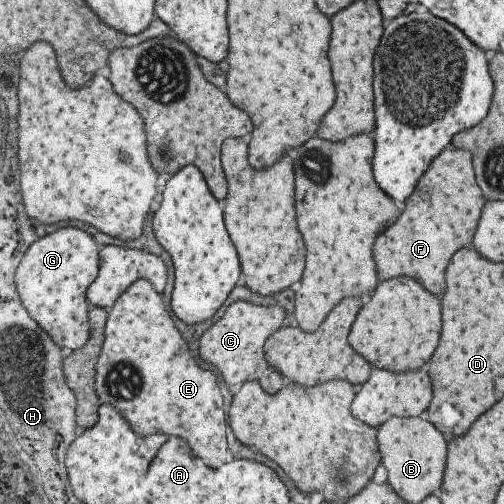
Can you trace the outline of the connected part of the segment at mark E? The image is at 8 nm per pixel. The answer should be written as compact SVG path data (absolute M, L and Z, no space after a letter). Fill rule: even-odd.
M145 279L135 280L107 309L101 354L94 369L94 389L101 402L113 404L135 434L163 432L187 440L191 452L211 468L225 462L223 398L213 372L199 368L187 350L173 320L163 308L161 295ZM135 368L135 370L111 370Z

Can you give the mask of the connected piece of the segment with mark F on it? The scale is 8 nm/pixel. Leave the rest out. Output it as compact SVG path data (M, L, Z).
M441 150L441 154L437 158L431 160L429 168L421 174L417 188L411 192L411 196L405 200L405 208L401 212L401 216L387 226L373 242L373 260L377 266L377 280L387 280L387 278L395 278L395 276L411 276L413 280L417 280L425 290L433 292L433 294L443 294L443 272L445 266L451 258L451 254L457 248L463 248L469 244L469 240L473 238L473 230L477 224L477 216L479 210L483 208L483 195L479 192L477 182L473 180L473 170L471 170L471 154L465 150Z

